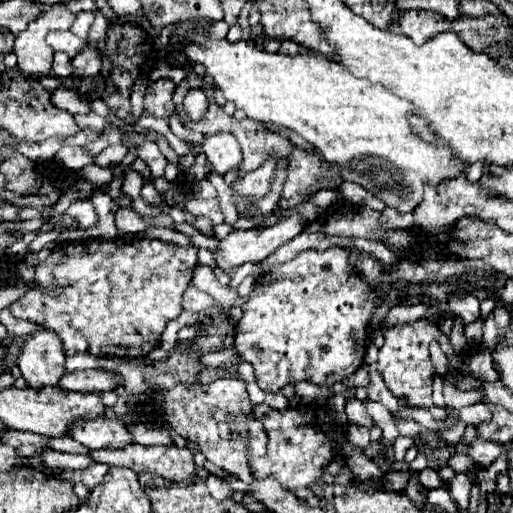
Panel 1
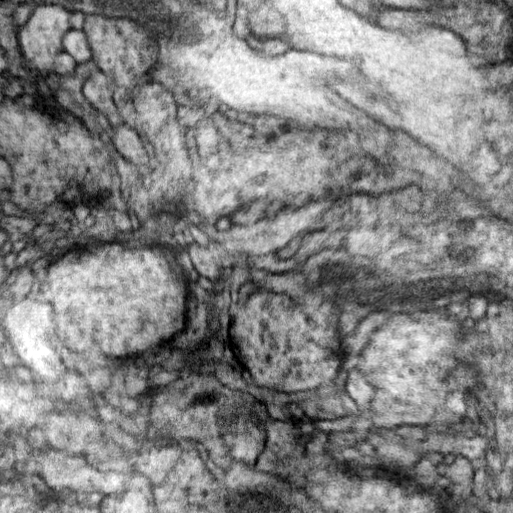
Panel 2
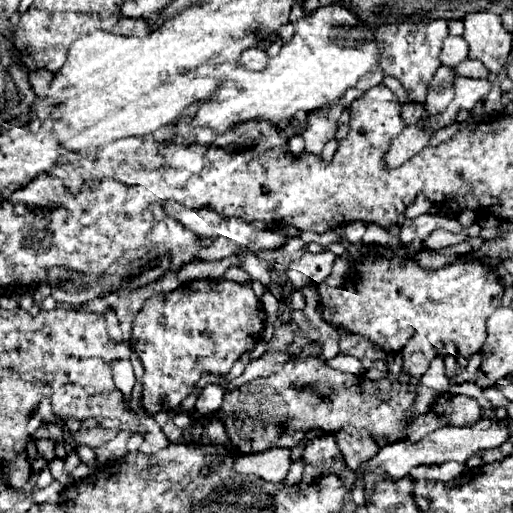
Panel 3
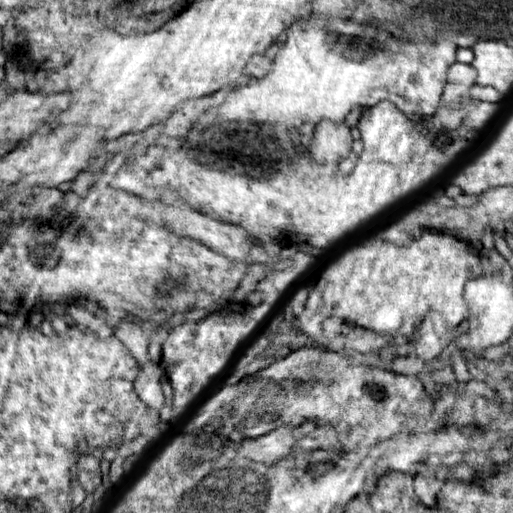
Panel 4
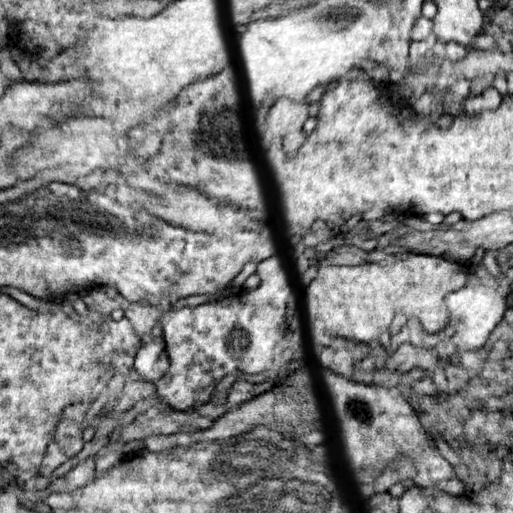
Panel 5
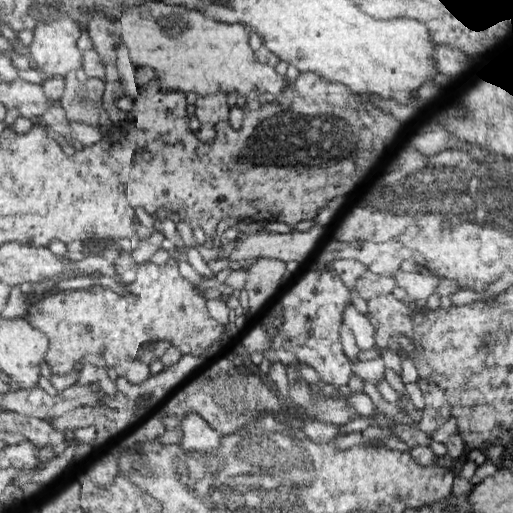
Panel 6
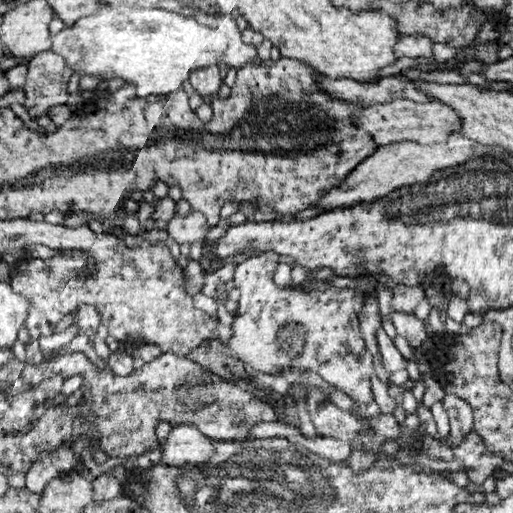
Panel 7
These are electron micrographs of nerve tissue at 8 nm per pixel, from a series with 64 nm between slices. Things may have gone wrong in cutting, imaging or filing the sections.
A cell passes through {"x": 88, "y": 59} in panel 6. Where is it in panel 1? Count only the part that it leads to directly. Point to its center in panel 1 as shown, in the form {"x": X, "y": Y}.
{"x": 61, "y": 41}

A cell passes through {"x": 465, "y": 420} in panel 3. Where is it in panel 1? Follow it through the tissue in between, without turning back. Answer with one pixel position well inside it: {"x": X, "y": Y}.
{"x": 97, "y": 434}

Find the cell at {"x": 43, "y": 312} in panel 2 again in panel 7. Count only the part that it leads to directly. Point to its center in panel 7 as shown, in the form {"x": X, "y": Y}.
{"x": 2, "y": 313}

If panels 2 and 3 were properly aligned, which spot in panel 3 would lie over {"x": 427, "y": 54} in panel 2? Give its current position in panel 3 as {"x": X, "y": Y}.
{"x": 101, "y": 62}

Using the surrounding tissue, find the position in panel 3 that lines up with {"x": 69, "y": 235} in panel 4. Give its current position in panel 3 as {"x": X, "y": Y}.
{"x": 59, "y": 220}

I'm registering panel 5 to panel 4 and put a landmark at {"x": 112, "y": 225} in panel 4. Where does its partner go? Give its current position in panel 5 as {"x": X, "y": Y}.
{"x": 133, "y": 222}

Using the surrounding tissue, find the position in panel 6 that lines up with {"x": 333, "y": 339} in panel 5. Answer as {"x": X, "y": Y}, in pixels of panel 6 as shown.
{"x": 168, "y": 340}

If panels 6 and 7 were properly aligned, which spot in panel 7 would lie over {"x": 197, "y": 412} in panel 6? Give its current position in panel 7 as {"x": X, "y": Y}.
{"x": 197, "y": 427}

